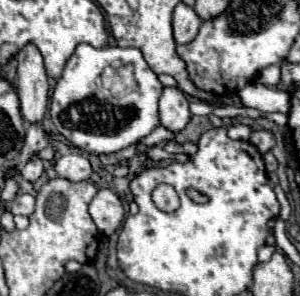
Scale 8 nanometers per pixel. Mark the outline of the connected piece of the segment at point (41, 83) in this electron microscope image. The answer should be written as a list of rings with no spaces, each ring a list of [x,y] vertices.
[[[29,44],[17,52],[17,94],[21,100],[23,118],[29,122],[41,122],[49,104],[49,82],[43,66],[41,52],[37,46]]]

